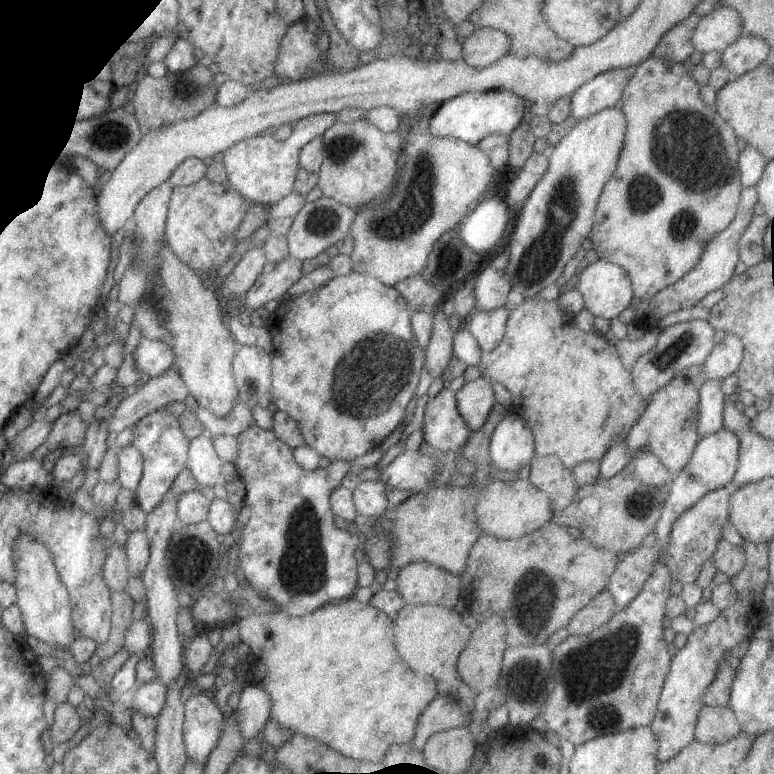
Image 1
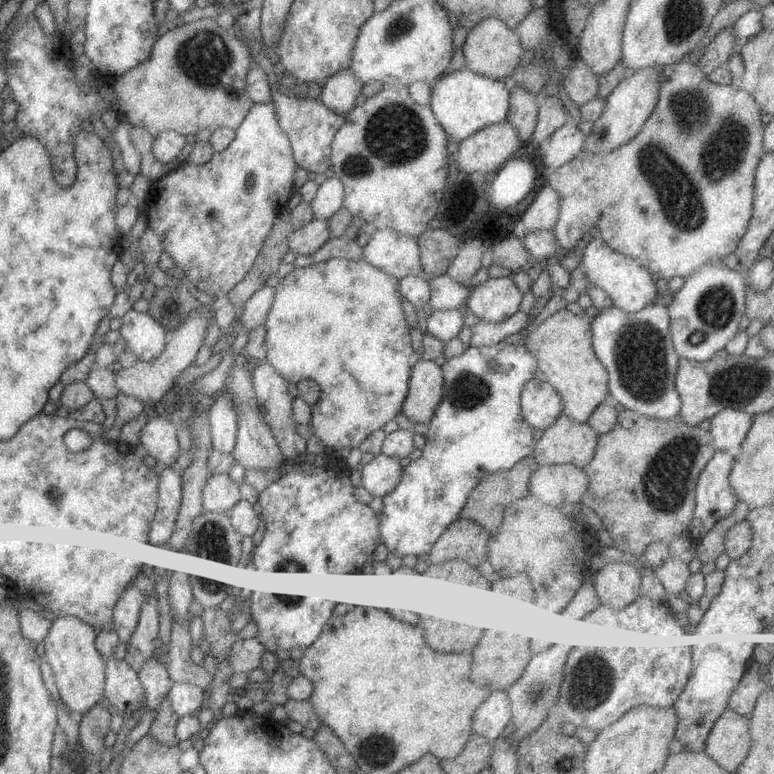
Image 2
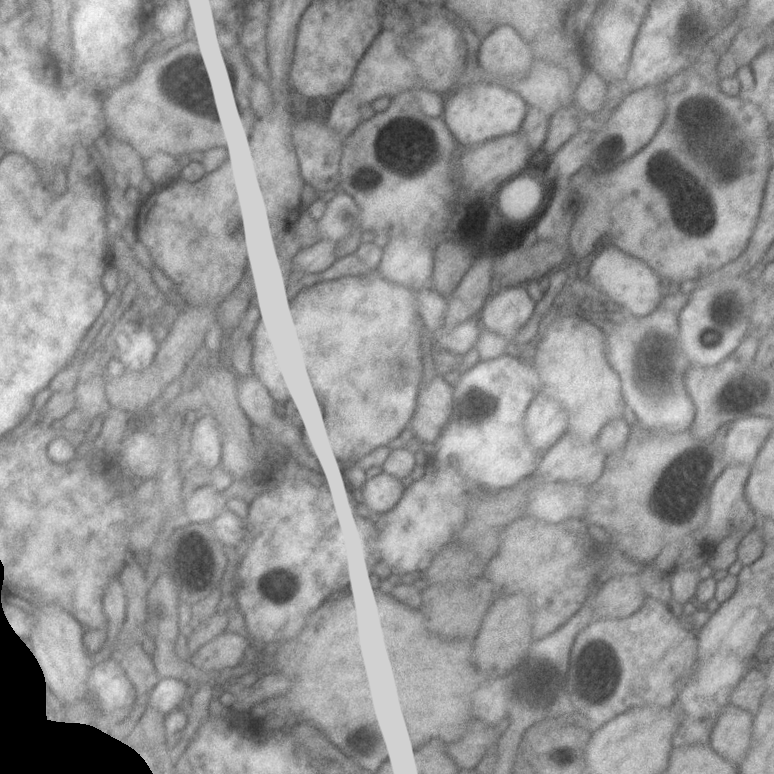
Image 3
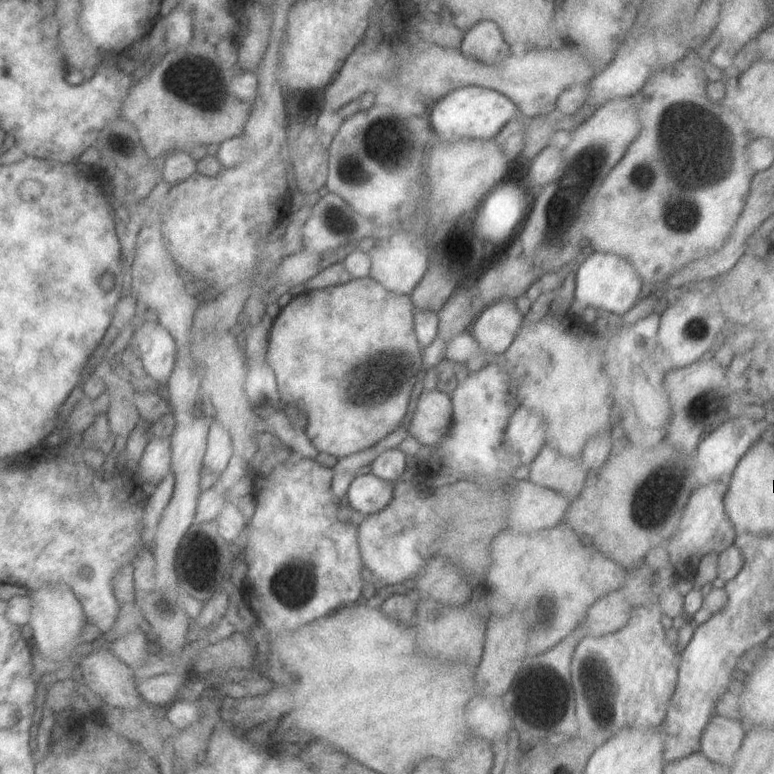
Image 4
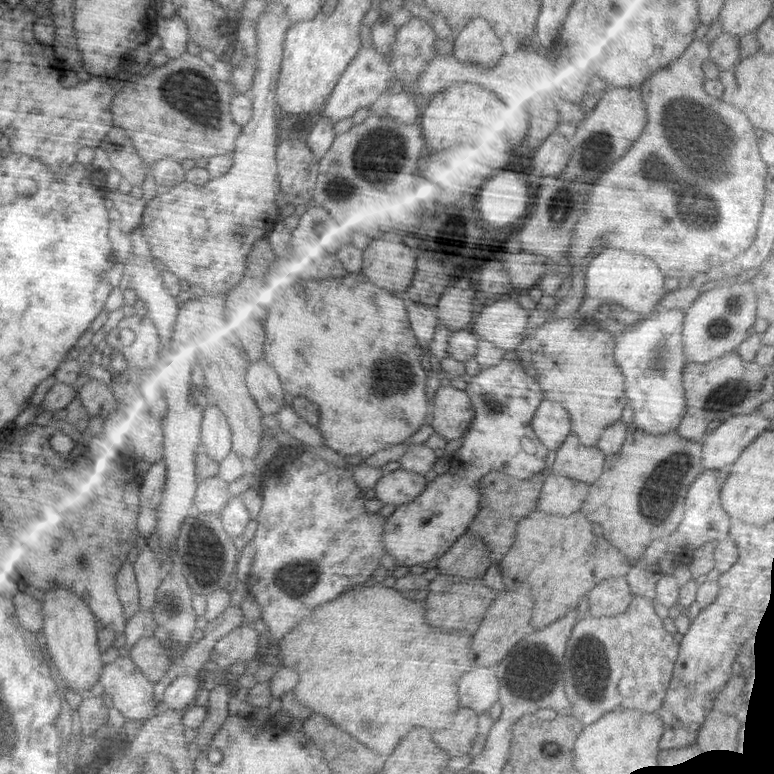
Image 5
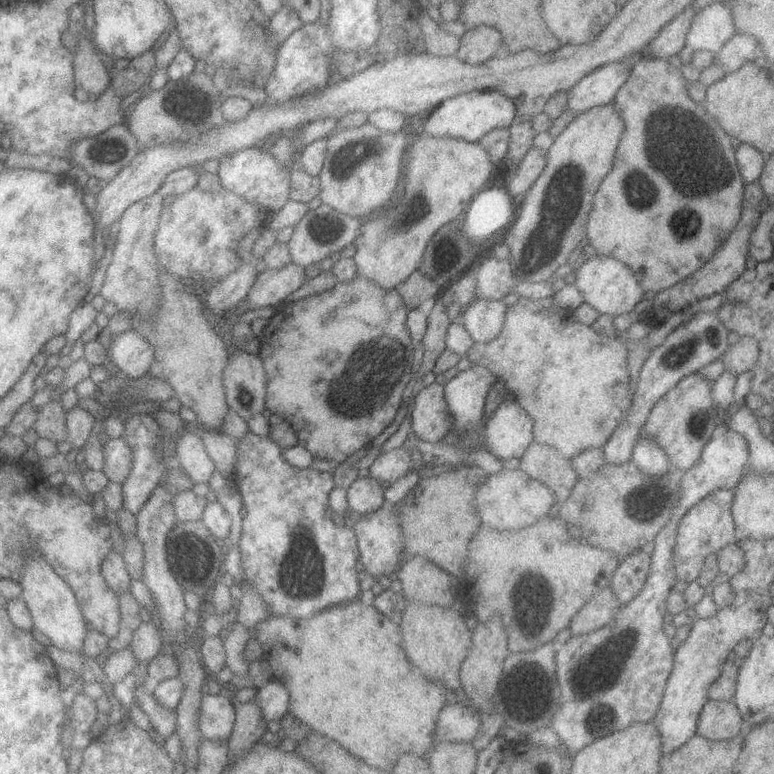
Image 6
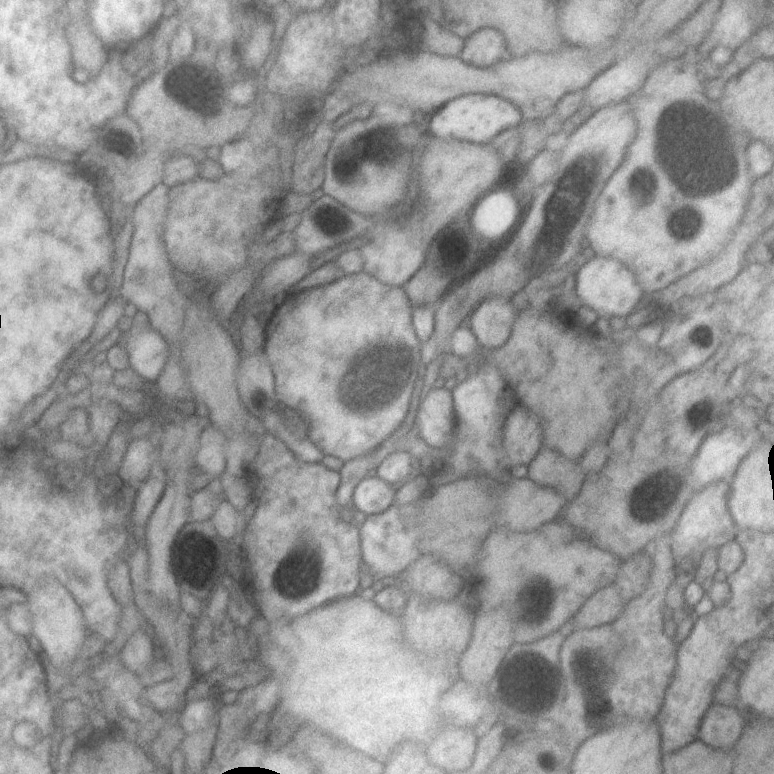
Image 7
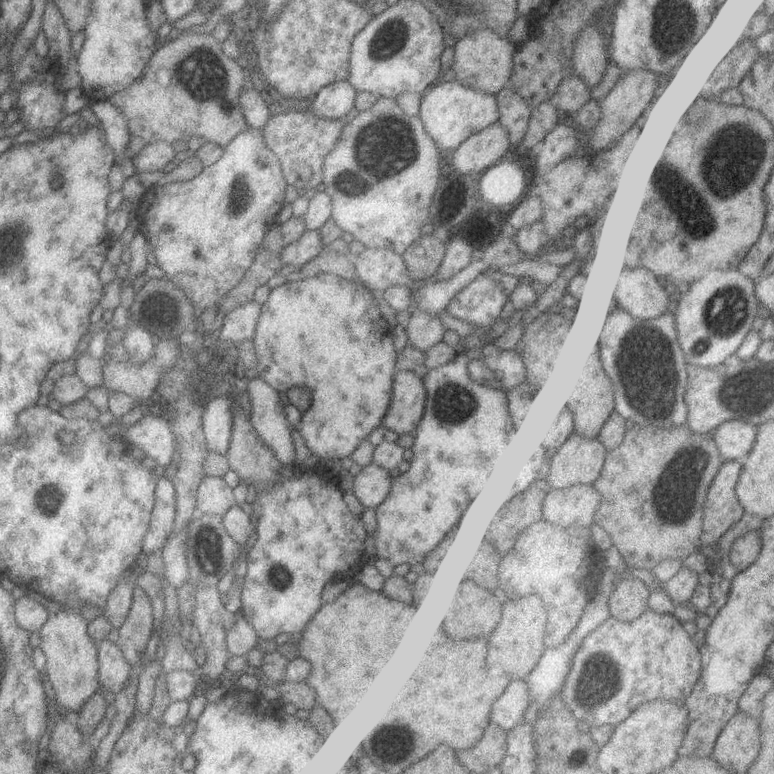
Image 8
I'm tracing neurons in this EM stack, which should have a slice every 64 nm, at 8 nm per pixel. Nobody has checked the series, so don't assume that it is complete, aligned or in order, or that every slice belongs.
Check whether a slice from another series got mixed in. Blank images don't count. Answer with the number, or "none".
none

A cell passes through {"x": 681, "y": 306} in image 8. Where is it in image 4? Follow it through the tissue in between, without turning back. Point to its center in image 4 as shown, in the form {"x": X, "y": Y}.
{"x": 687, "y": 330}

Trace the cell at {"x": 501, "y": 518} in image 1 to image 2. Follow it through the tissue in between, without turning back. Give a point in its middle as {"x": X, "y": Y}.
{"x": 557, "y": 485}

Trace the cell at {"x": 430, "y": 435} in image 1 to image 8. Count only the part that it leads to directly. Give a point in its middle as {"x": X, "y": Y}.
{"x": 410, "y": 393}

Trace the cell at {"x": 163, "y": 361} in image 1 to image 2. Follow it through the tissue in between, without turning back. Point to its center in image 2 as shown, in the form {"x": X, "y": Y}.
{"x": 145, "y": 338}

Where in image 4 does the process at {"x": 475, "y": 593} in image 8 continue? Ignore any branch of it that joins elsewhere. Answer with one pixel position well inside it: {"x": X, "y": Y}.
{"x": 449, "y": 634}

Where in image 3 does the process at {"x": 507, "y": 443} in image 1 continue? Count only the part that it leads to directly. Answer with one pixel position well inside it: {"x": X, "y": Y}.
{"x": 546, "y": 423}

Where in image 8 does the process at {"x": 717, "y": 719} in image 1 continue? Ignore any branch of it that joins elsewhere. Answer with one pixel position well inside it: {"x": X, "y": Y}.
{"x": 741, "y": 740}

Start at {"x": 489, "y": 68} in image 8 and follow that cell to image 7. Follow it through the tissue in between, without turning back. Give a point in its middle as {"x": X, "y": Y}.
{"x": 487, "y": 48}

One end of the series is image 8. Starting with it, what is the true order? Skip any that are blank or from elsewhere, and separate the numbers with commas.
8, 2, 3, 5, 4, 7, 6, 1

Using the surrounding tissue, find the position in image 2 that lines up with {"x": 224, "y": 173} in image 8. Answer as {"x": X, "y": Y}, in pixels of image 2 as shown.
{"x": 234, "y": 158}

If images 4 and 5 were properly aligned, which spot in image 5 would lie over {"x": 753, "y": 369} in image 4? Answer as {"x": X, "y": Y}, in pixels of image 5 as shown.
{"x": 772, "y": 367}

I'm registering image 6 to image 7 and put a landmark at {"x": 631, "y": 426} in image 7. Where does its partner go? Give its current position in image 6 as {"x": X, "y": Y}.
{"x": 633, "y": 426}

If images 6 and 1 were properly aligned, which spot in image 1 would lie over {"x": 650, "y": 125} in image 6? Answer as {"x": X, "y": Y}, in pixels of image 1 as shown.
{"x": 660, "y": 125}

